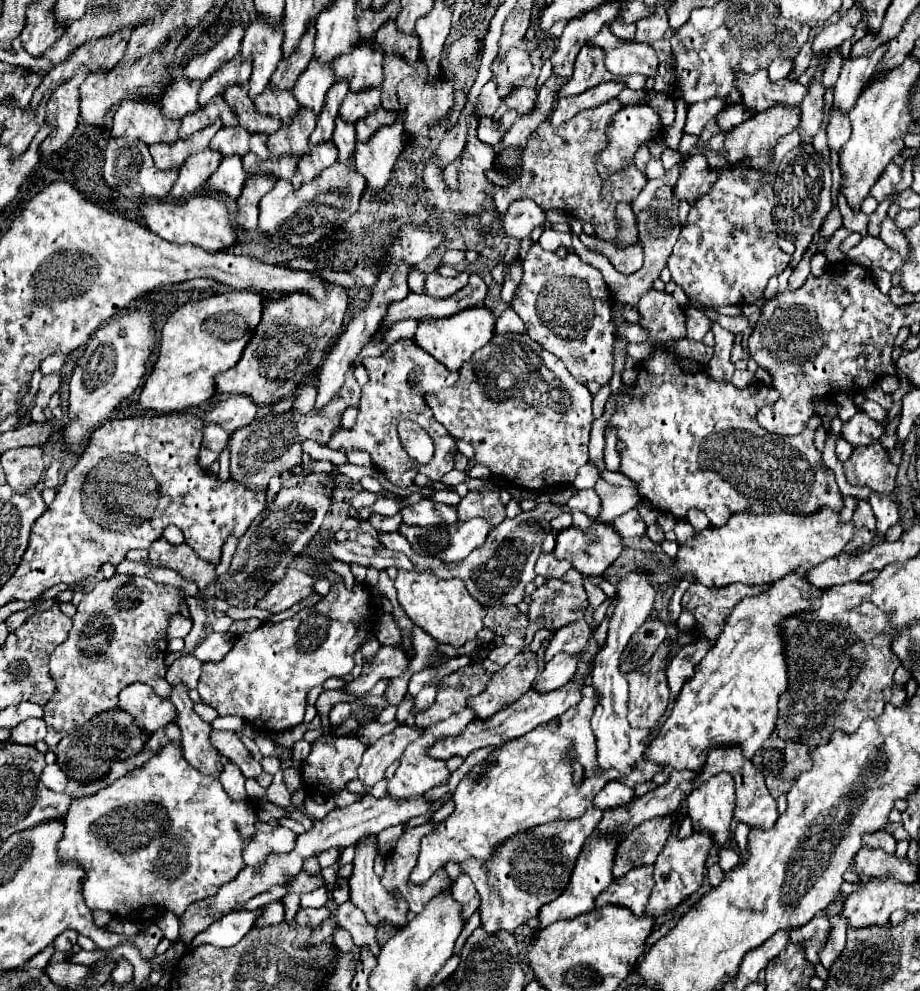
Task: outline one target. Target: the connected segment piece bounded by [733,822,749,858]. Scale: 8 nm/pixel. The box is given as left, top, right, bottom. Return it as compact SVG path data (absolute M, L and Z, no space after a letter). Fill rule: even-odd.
M737 824L737 828L735 828L735 840L737 840L737 844L741 844L741 856L745 858L745 846L747 846L747 834L749 834L749 826L745 826L745 824Z

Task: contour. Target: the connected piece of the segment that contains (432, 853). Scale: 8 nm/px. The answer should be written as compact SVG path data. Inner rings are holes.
M585 686L581 702L575 708L569 708L561 718L541 724L525 734L525 738L513 738L497 748L491 754L495 764L485 766L485 770L477 774L477 782L467 774L455 790L457 806L453 814L447 820L439 822L427 836L423 836L415 874L421 878L431 878L451 860L457 864L463 864L469 858L489 862L505 840L533 826L557 820L573 820L585 814L605 782L619 778L613 770L603 770L601 776L595 776L593 772L597 766L595 736L589 724L593 710L595 690L591 686ZM569 744L575 744L573 756L585 768L585 782L579 786L573 784L573 768L565 760L565 750Z

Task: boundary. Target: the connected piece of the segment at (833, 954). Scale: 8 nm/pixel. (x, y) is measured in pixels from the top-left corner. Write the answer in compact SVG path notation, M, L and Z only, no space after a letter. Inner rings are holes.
M839 918L837 924L833 924L831 928L831 934L829 934L829 940L827 940L827 946L821 950L819 958L821 958L821 964L829 970L833 966L833 962L841 956L841 952L845 950L845 942L847 942L847 928L849 924L845 922L845 918Z

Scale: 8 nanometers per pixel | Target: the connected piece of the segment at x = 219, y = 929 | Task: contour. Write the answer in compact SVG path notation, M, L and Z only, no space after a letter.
M258 910L231 912L219 918L215 924L211 924L205 932L197 934L193 940L193 948L201 942L215 944L215 946L235 946L249 930L259 916Z

